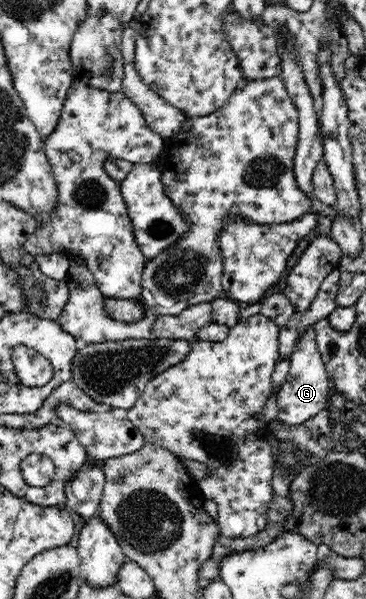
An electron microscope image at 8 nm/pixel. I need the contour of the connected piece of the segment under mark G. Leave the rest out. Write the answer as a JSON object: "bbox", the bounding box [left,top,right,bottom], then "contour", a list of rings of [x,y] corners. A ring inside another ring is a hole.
{"bbox":[277,326,333,426],"contour":[[[308,326],[298,338],[294,351],[291,355],[290,371],[286,381],[277,393],[278,417],[277,419],[293,426],[304,423],[314,415],[327,408],[333,386],[328,377],[324,360],[318,351],[313,326]]]}

